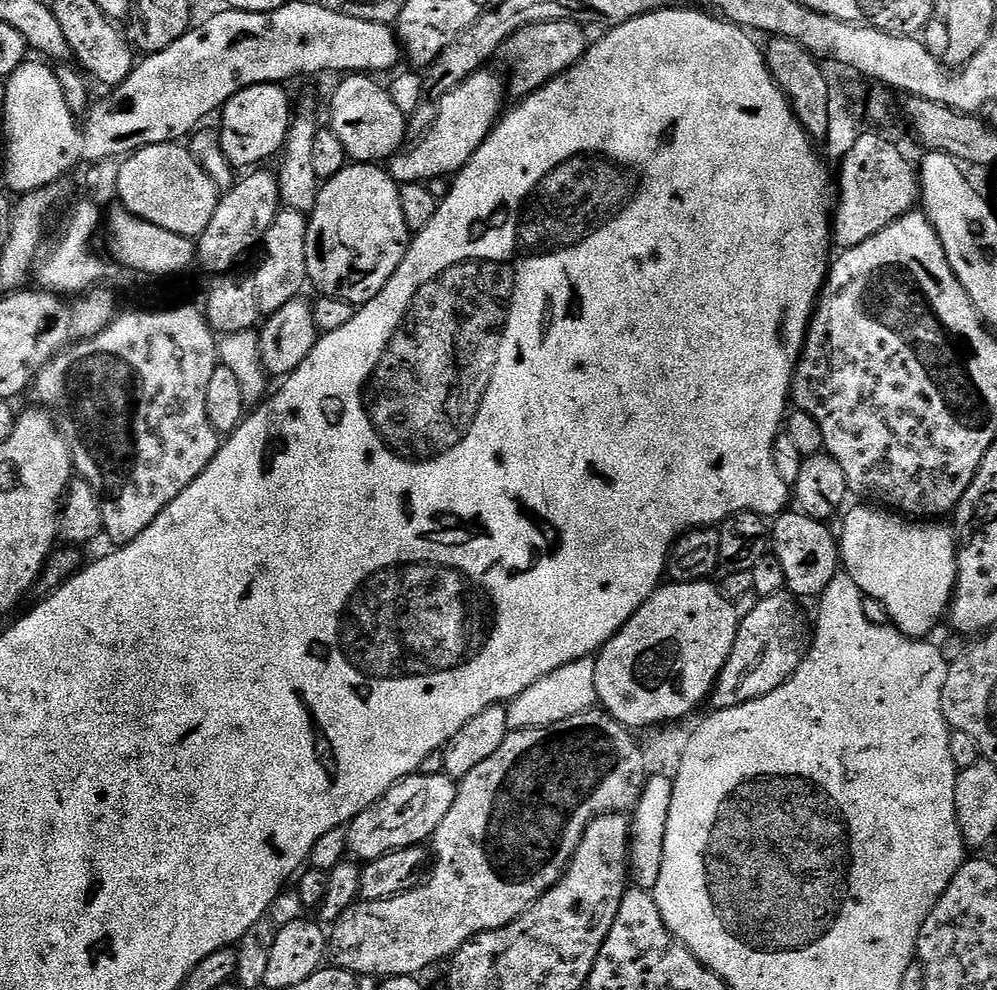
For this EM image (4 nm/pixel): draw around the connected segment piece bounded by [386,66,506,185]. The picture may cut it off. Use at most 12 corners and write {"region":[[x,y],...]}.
{"region":[[488,66],[447,92],[434,122],[387,161],[397,184],[452,178],[506,97]]}

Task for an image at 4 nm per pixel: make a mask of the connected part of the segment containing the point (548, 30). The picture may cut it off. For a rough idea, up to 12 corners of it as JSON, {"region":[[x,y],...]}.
{"region":[[572,20],[531,24],[502,49],[523,98],[577,64],[590,44]]}

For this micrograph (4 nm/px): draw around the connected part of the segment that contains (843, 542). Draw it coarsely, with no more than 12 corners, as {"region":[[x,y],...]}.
{"region":[[864,502],[838,528],[843,571],[899,632],[931,637],[958,540]]}

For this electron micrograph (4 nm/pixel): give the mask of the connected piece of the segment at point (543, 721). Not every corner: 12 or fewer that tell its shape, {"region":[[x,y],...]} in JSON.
{"region":[[595,659],[538,678],[507,705],[509,729],[595,709]]}

